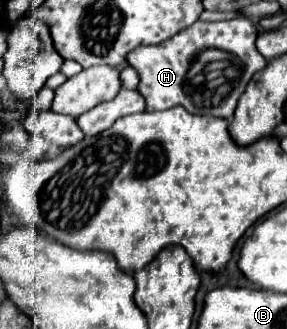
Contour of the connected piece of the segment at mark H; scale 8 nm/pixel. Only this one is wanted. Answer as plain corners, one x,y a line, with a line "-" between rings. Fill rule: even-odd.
236,17
230,21
214,21
214,23
196,21
192,23
192,27
186,27
184,31
176,33
172,39
156,47
140,47
132,51
132,55
128,55
128,61
140,77
138,91
146,101
146,111
160,111
182,105
192,115
212,115
230,119
252,75
266,67
266,59
256,51
254,45
256,35
258,35
256,25
246,17
-
210,47
234,55
240,67
238,73
216,73
214,77
208,79
206,75
188,77
188,71
196,61
196,57
200,55
200,51

